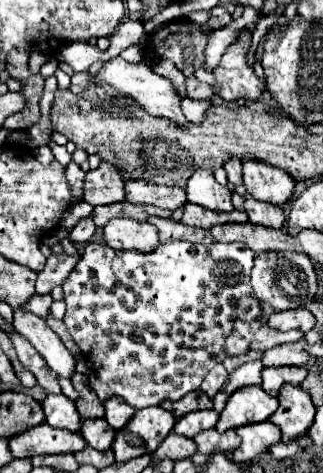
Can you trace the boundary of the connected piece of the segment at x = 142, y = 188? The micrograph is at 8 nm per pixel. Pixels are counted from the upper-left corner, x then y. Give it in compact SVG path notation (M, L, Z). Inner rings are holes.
M127 180L125 182L125 200L133 204L153 204L167 210L177 210L183 206L185 190L179 186L163 186L147 180Z

